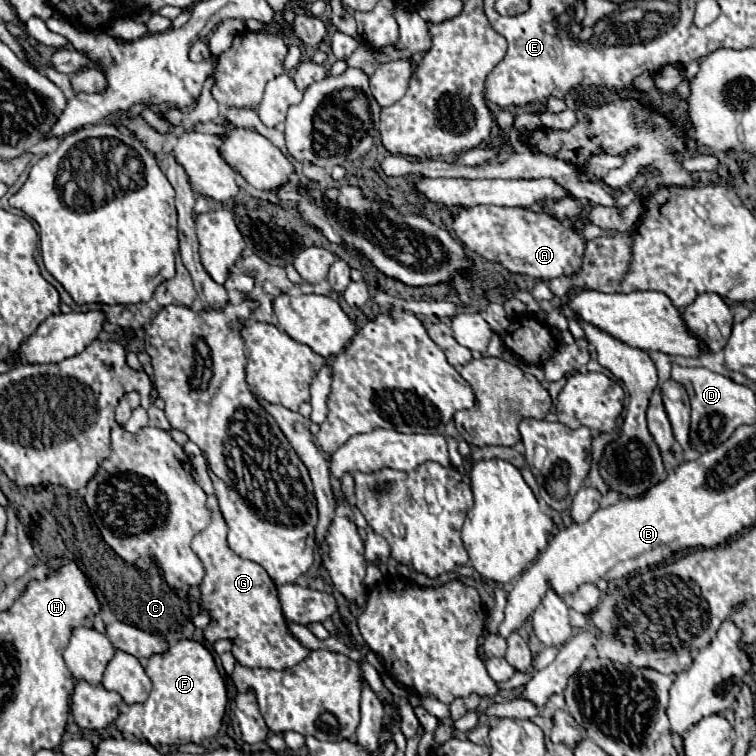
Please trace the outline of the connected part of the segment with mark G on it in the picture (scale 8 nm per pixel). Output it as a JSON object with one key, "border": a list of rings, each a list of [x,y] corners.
{"border":[[[207,496],[207,508],[211,510],[211,524],[199,532],[191,548],[205,564],[205,576],[201,580],[201,600],[209,610],[213,622],[205,628],[205,638],[217,642],[221,638],[233,640],[233,656],[243,666],[251,668],[291,668],[301,662],[309,650],[295,640],[287,630],[287,620],[281,612],[277,598],[277,586],[269,578],[263,566],[239,558],[227,546],[227,524],[221,516],[215,496]]]}

